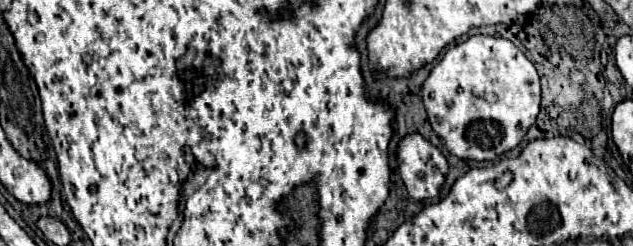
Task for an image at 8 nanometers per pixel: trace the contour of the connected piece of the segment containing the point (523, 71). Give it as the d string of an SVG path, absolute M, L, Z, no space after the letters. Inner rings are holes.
M474 35L468 41L448 49L444 57L434 65L422 85L422 101L428 111L432 129L452 155L460 159L490 161L512 151L524 139L526 131L534 125L540 111L540 77L536 73L536 67L512 41L504 37Z

